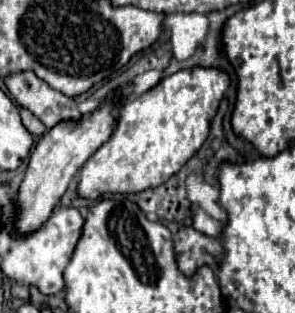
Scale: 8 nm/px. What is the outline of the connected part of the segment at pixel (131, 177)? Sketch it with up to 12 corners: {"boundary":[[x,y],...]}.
{"boundary":[[215,68],[127,100],[83,164],[77,196],[137,194],[175,176],[229,86]]}

